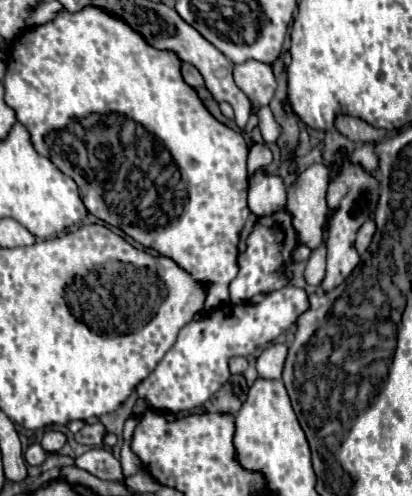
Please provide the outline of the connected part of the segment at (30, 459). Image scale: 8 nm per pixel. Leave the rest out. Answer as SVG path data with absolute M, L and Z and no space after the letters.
M32 443L28 449L26 449L26 463L28 465L42 465L46 459L46 451L38 445L38 443Z

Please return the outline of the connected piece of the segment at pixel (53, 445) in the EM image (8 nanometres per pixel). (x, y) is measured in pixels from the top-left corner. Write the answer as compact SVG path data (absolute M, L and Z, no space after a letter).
M46 431L40 445L46 451L60 451L60 447L66 443L66 435L62 431Z

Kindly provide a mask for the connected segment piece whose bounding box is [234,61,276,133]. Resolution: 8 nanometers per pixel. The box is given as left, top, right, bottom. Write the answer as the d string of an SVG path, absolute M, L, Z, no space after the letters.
M246 61L246 63L234 65L234 81L252 101L252 117L248 125L244 127L244 131L250 133L258 125L254 109L270 103L276 89L276 79L270 65L260 63L260 61Z

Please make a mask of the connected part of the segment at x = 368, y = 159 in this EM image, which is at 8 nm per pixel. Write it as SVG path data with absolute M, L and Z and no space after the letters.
M370 143L358 145L358 147L350 153L348 161L350 161L352 165L362 165L366 171L376 171L376 169L378 169L378 157L372 153L372 145L370 145Z

